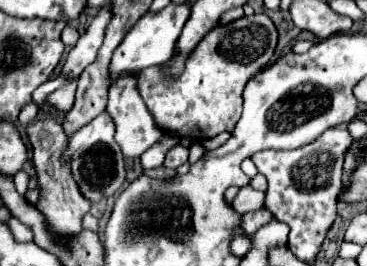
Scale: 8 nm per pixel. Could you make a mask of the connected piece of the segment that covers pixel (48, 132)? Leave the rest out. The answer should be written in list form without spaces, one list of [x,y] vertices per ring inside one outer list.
[[[48,117],[40,123],[30,123],[26,127],[26,133],[32,143],[32,159],[36,163],[38,173],[38,185],[42,187],[42,197],[38,201],[38,209],[44,213],[46,223],[56,235],[78,235],[82,231],[82,217],[90,211],[90,201],[82,197],[76,181],[72,181],[72,171],[68,161],[64,161],[64,151],[68,147],[68,135],[64,133],[62,123]]]

